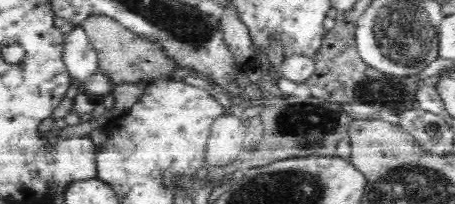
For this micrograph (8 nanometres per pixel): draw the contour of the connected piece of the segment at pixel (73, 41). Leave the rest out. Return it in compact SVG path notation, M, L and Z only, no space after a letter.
M81 26L64 35L63 61L74 85L84 93L85 84L95 72L99 72L98 56Z

